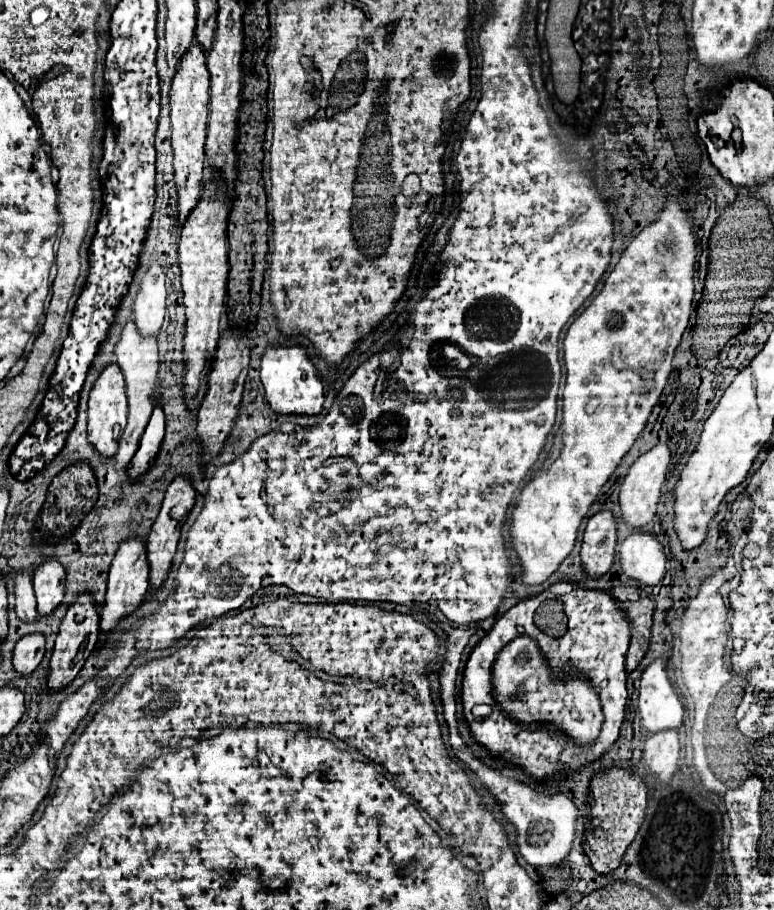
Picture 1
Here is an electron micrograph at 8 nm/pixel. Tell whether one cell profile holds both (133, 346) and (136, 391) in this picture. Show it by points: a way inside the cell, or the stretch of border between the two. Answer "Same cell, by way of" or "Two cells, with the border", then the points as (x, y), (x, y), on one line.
Same cell, by way of (138, 369)

